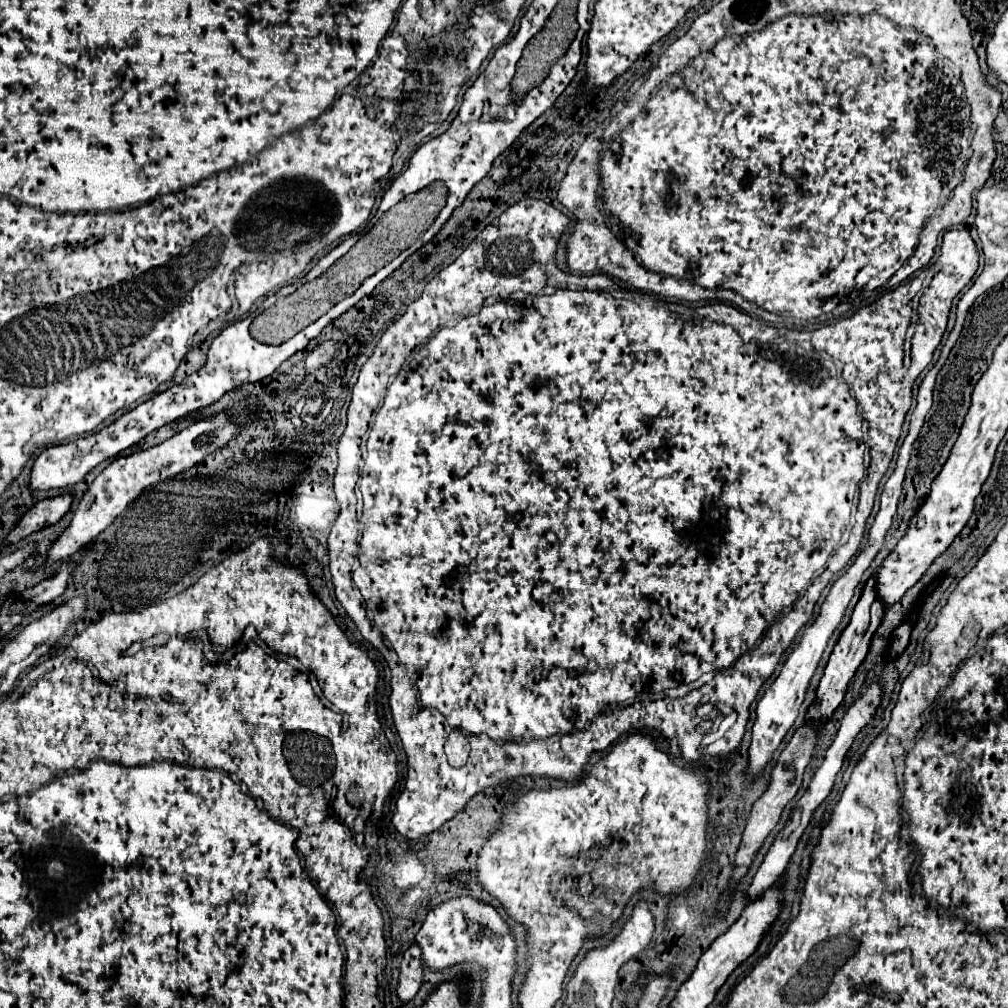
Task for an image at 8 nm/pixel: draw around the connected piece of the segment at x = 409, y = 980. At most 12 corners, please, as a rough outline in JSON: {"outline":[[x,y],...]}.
{"outline":[[413,943],[403,957],[401,1001],[411,1001],[421,983],[425,963],[421,947]]}

